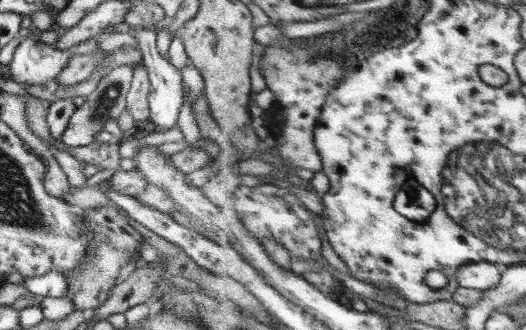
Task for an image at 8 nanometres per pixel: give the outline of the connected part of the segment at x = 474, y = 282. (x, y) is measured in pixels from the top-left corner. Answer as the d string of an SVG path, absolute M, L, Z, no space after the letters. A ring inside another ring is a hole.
M488 261L468 264L460 270L460 285L468 287L468 289L487 291L500 284L503 270L504 268L501 265L492 264Z

